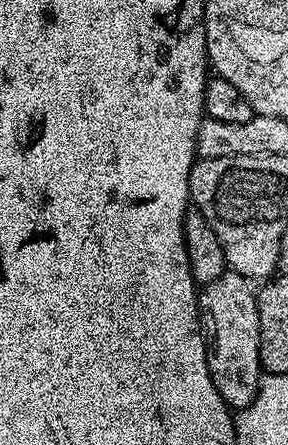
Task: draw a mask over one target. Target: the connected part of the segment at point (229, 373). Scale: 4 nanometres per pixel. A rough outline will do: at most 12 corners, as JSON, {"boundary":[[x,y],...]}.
{"boundary":[[224,271],[197,294],[211,379],[230,410],[263,376],[250,282]]}

